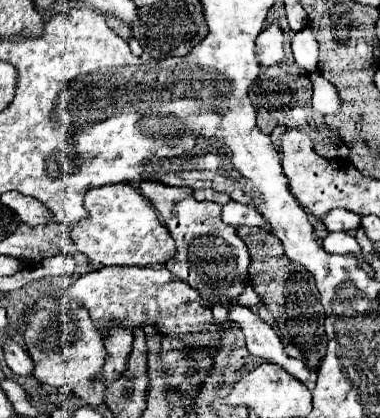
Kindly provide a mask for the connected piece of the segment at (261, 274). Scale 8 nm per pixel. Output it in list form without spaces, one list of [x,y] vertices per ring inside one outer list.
[[[237,227],[237,235],[245,241],[249,249],[251,287],[261,297],[265,307],[273,313],[281,337],[287,343],[293,343],[295,347],[301,349],[301,353],[305,355],[305,367],[309,371],[317,371],[327,351],[327,339],[325,339],[325,331],[321,329],[325,321],[325,311],[319,303],[313,277],[307,275],[299,263],[285,259],[281,241],[273,233],[261,227]]]

